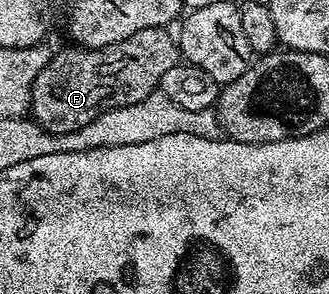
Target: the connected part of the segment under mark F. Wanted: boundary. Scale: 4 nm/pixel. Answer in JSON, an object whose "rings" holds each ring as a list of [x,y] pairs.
{"rings":[[[163,26],[143,28],[143,32],[135,32],[135,36],[127,36],[127,40],[119,40],[119,44],[107,44],[107,48],[92,50],[86,46],[69,44],[66,50],[61,50],[58,54],[54,53],[43,68],[43,72],[35,76],[35,84],[31,88],[29,105],[33,121],[52,134],[66,134],[93,122],[101,115],[102,110],[143,101],[146,96],[160,87],[163,75],[182,61],[177,39],[169,33],[170,31]]]}

